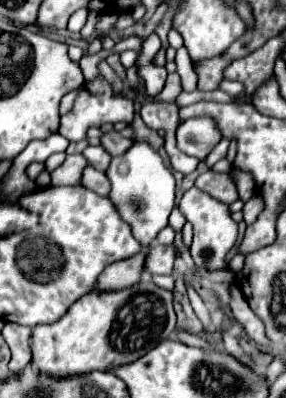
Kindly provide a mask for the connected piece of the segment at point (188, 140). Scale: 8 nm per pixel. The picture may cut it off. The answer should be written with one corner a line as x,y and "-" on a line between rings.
190,117
178,125
176,139
180,151
204,161
214,145
222,139
222,133
212,117

